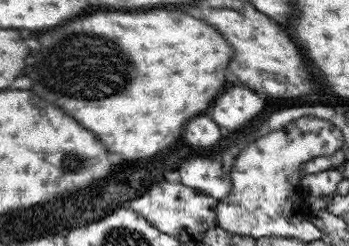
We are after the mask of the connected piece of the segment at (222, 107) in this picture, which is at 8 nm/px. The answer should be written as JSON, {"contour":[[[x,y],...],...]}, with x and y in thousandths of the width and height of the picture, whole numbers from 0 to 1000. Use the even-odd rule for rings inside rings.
{"contour":[[[656,350],[639,366],[633,398],[622,398],[605,472],[610,492],[650,537],[702,512],[754,439],[759,415],[725,374],[725,362],[702,350]]]}

